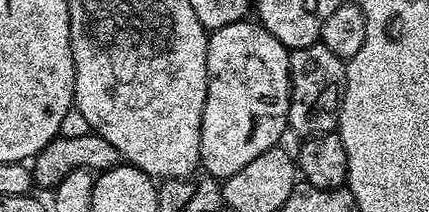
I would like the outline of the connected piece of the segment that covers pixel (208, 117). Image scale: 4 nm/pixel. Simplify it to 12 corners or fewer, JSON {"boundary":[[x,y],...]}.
{"boundary":[[208,36],[200,167],[228,179],[289,130],[289,48]]}

